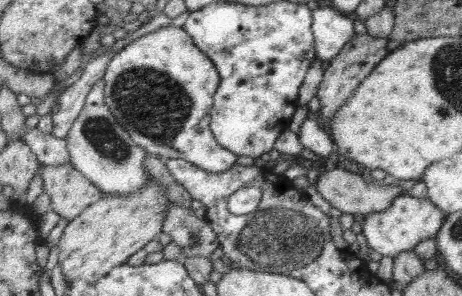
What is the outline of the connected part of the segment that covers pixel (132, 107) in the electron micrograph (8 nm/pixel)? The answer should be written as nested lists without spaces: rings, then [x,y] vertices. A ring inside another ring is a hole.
[[[169,24],[138,37],[114,54],[104,78],[105,103],[136,144],[160,160],[181,159],[212,174],[226,172],[236,164],[238,156],[219,146],[208,130],[206,112],[214,106],[215,90],[219,84],[218,70],[191,41],[187,31]]]

